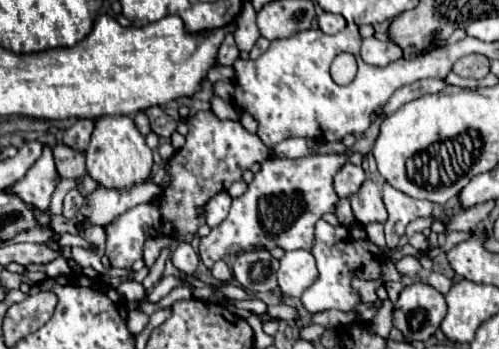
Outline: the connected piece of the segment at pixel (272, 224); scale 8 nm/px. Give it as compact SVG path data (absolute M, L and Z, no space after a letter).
M424 79L424 81L414 81L406 87L400 87L390 101L382 107L382 113L374 117L372 125L366 129L366 133L356 139L354 145L350 145L344 153L332 153L332 155L322 155L316 153L312 157L302 157L302 159L280 159L272 157L268 159L262 169L254 175L254 181L248 185L248 191L232 201L228 217L210 231L208 237L200 239L200 259L208 269L212 269L214 261L226 257L226 255L236 255L240 251L248 251L254 245L264 245L268 251L274 247L282 247L284 251L294 251L294 249L312 249L314 247L314 225L322 215L334 213L340 197L334 191L334 175L350 161L352 153L360 153L366 157L374 141L380 133L380 123L392 115L396 109L406 105L408 101L428 95L428 93L438 93L444 89L444 81L440 79Z

